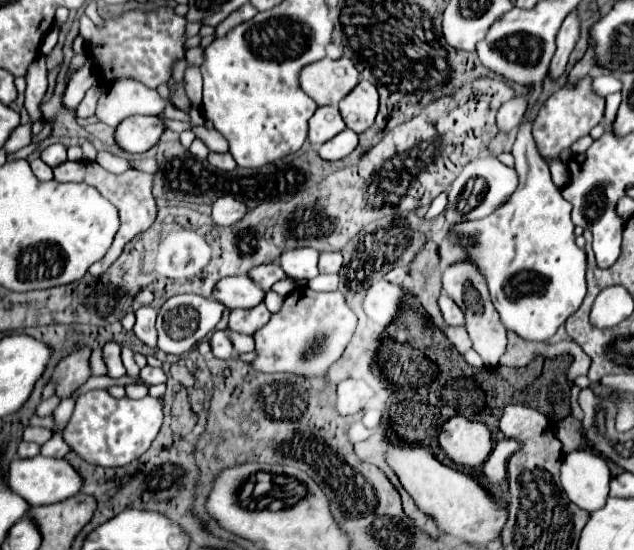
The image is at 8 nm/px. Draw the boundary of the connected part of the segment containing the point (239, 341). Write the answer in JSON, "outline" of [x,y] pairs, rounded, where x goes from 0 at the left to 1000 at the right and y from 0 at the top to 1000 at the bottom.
{"outline":[[[361,602],[361,613],[364,613],[364,624],[374,635],[374,642],[396,642],[396,638],[402,638],[396,609],[374,609],[374,605]]]}

